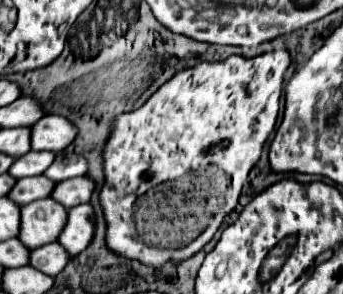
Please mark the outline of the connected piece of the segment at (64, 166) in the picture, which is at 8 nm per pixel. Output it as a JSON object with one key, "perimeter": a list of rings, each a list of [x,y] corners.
{"perimeter":[[[71,153],[71,155],[57,155],[57,159],[53,161],[53,165],[43,173],[47,179],[59,183],[63,179],[69,179],[69,177],[81,177],[87,173],[87,161],[77,155],[77,153]]]}

